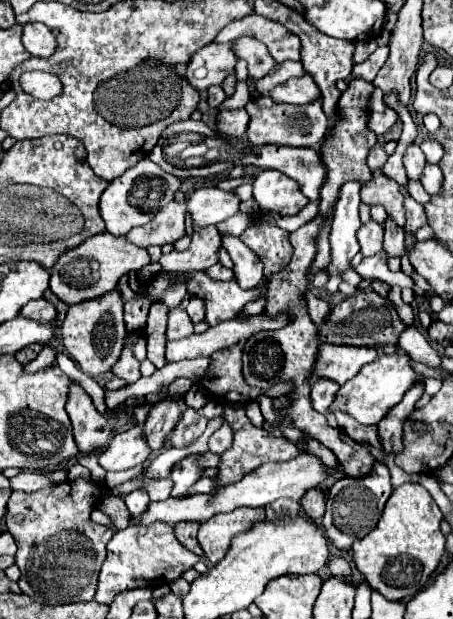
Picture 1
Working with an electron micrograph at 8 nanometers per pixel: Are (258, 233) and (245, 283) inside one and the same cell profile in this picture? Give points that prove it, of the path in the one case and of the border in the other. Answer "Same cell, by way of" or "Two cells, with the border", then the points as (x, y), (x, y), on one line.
Two cells, with the border (239, 236), (256, 253), (257, 258), (260, 258), (261, 264), (264, 264), (261, 272)

